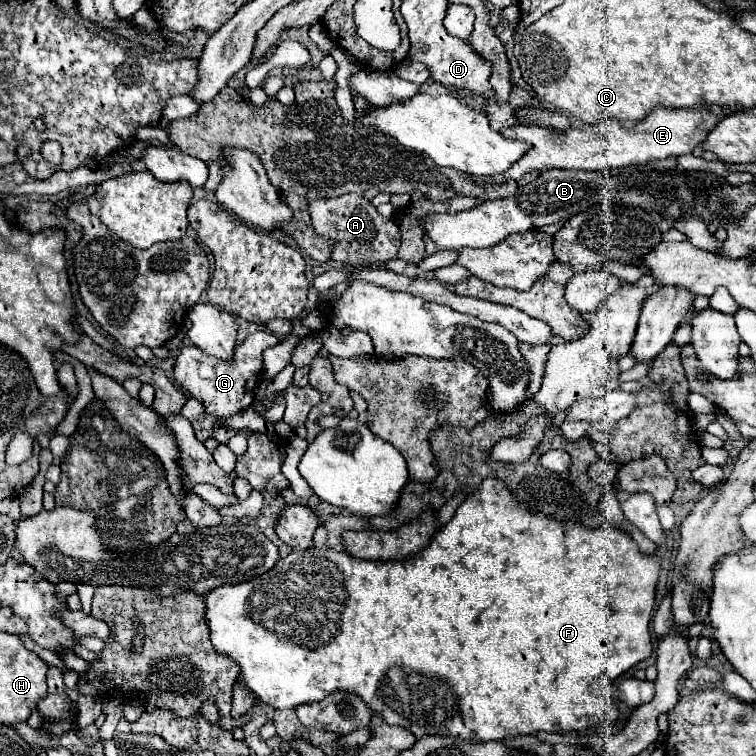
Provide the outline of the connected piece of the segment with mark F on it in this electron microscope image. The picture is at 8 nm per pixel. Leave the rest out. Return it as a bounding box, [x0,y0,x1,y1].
[204,478,660,742]

